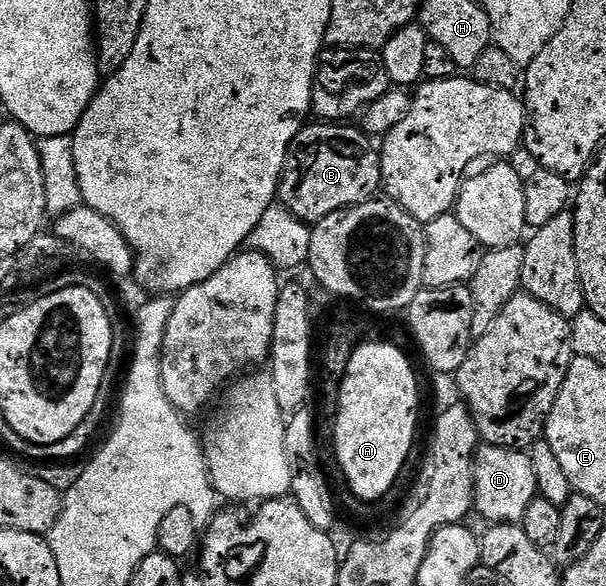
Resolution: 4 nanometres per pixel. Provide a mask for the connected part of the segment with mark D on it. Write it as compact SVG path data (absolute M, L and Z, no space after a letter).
M482 445L473 459L473 505L476 510L487 516L492 524L503 522L520 523L527 512L527 506L533 498L538 497L537 481L533 459L524 449L509 450L505 446Z

